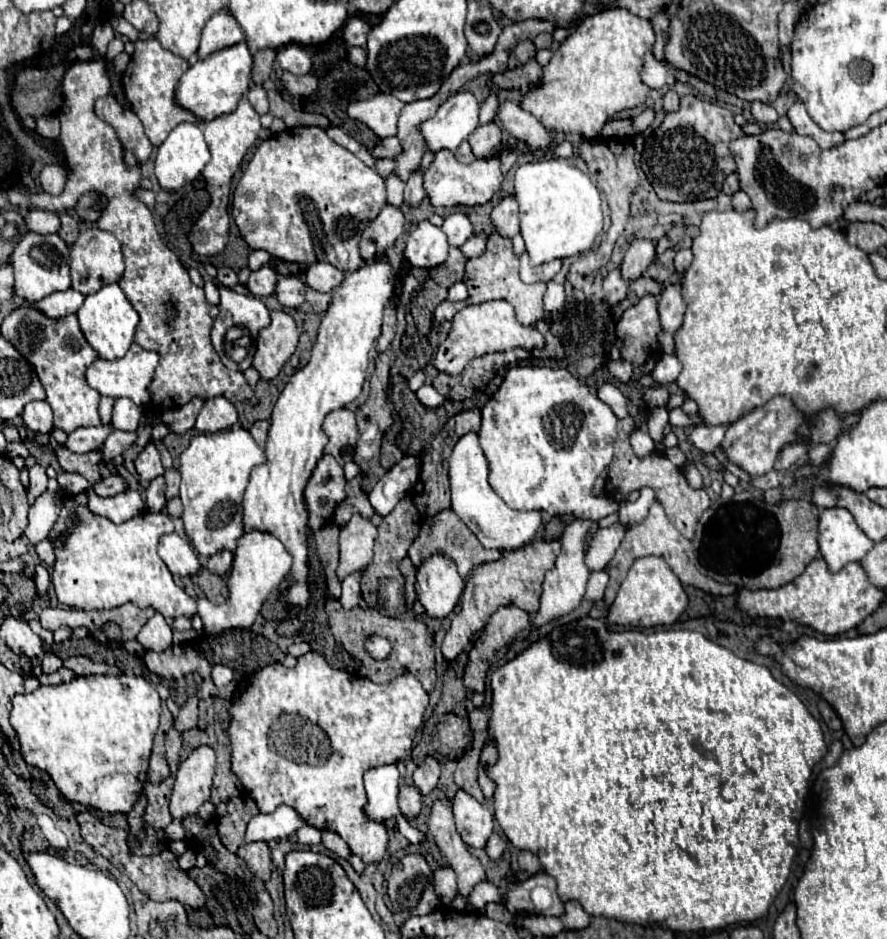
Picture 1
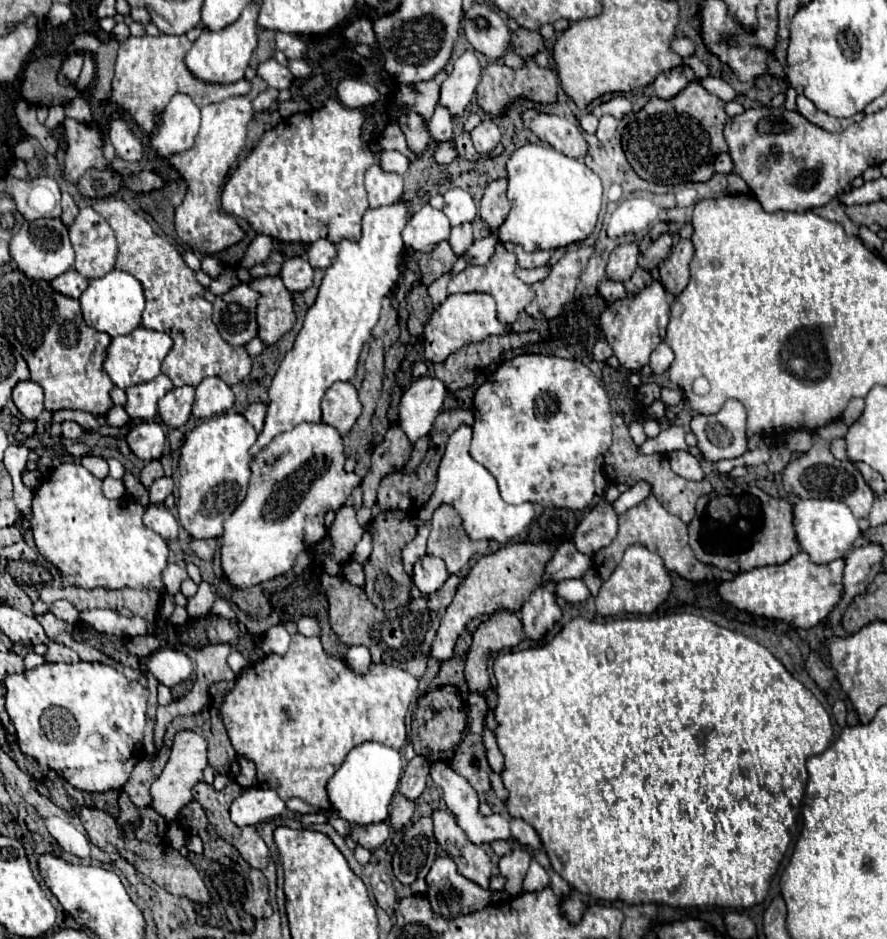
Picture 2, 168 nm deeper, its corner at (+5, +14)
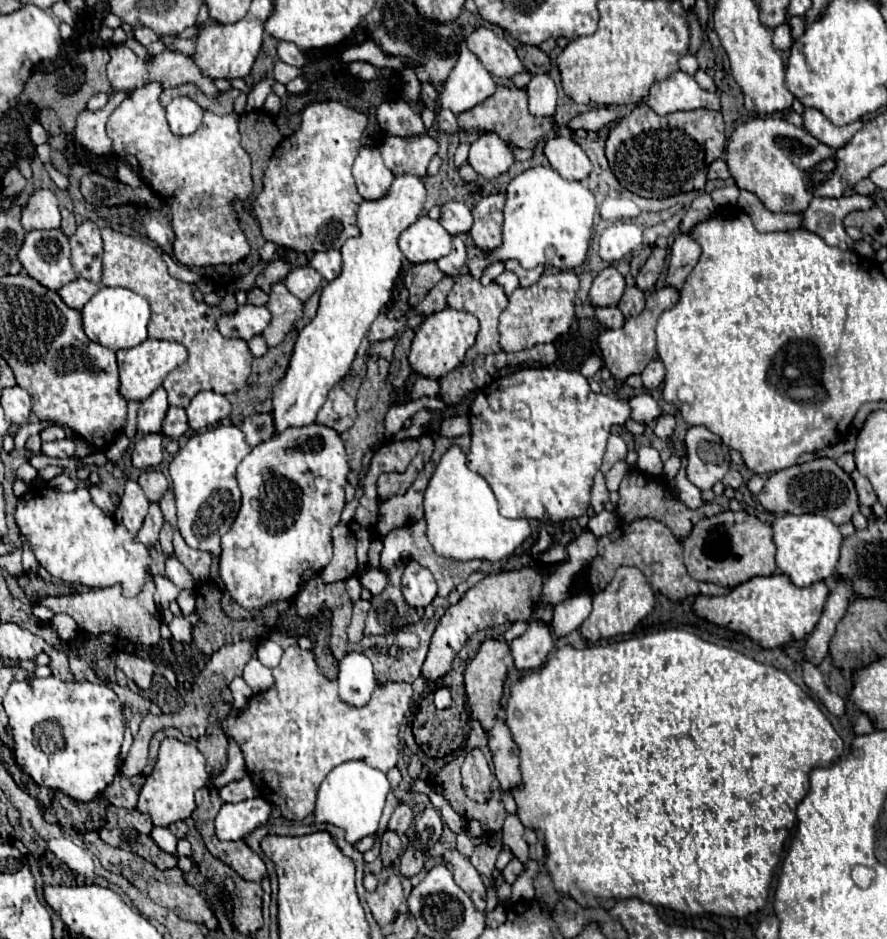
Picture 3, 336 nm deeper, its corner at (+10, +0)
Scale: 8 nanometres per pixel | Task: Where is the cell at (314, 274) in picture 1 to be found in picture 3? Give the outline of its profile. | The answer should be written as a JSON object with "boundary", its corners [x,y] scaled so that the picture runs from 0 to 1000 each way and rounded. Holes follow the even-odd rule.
{"boundary":[[[381,266],[356,268],[354,275],[349,277],[349,283],[356,285],[368,298],[377,298],[386,288],[386,273]]]}

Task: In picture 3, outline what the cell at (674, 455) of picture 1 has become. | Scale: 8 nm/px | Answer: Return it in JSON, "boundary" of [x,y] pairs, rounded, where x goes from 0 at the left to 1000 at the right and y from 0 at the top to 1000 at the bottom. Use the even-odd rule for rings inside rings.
{"boundary":[[[699,490],[699,492],[694,492],[685,503],[683,503],[683,515],[685,515],[685,522],[697,522],[697,518],[699,518],[699,511],[701,511],[701,507],[708,503],[708,496]]]}

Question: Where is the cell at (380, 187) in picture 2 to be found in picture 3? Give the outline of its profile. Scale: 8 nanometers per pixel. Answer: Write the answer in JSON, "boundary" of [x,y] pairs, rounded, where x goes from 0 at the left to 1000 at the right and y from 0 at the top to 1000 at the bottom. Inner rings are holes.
{"boundary":[[[410,155],[404,162],[404,166],[397,175],[397,187],[401,192],[404,204],[413,213],[431,211],[444,192],[444,185],[431,173],[428,160],[415,158],[415,155]]]}

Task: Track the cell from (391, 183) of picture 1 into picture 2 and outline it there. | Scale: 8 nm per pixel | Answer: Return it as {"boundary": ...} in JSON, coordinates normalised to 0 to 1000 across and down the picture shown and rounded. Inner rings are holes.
{"boundary":[[[430,162],[430,179],[434,179],[434,183],[448,183],[450,187],[454,187],[461,179],[461,168],[454,166],[452,162]]]}

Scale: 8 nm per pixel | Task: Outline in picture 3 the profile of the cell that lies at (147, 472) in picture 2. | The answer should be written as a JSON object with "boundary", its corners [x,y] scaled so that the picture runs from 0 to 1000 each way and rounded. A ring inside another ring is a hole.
{"boundary":[[[167,501],[160,503],[156,509],[156,515],[162,520],[165,530],[169,535],[180,535],[180,530],[185,528],[185,524],[189,522],[189,511],[180,501]]]}

